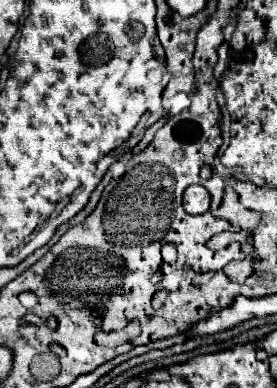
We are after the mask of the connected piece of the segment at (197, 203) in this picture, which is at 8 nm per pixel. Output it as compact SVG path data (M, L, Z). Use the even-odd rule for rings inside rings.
M188 186L184 192L184 210L188 214L204 214L210 208L210 194L204 186Z

